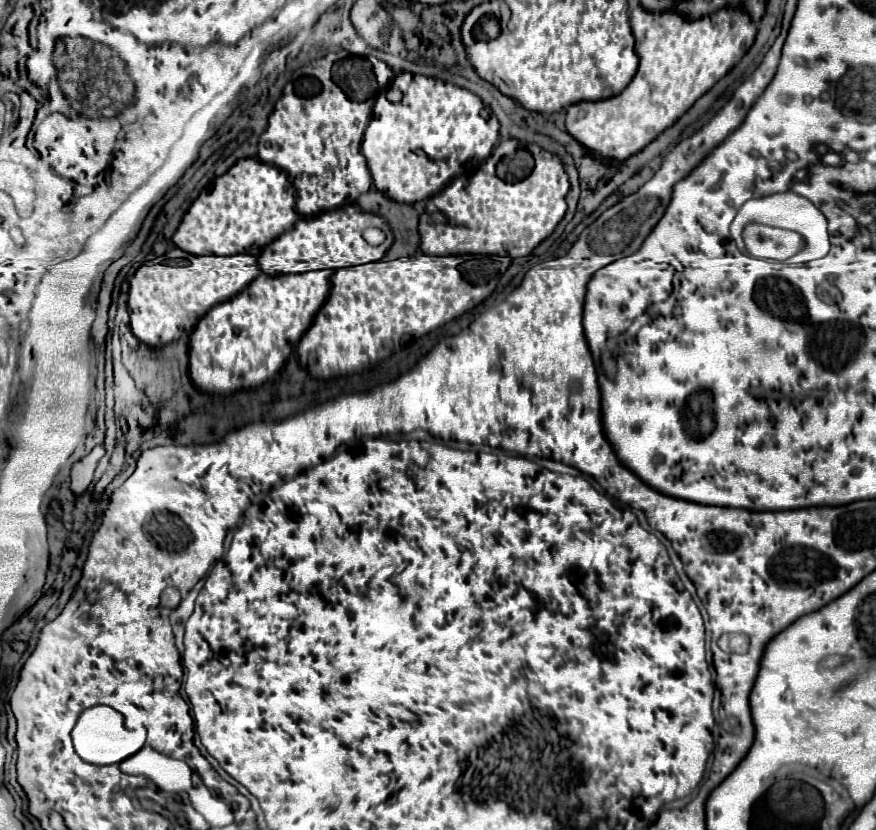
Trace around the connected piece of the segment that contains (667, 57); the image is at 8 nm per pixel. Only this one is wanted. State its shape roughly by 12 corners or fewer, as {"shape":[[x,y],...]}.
{"shape":[[739,9],[631,13],[629,87],[567,109],[607,163],[647,147],[743,59]]}

